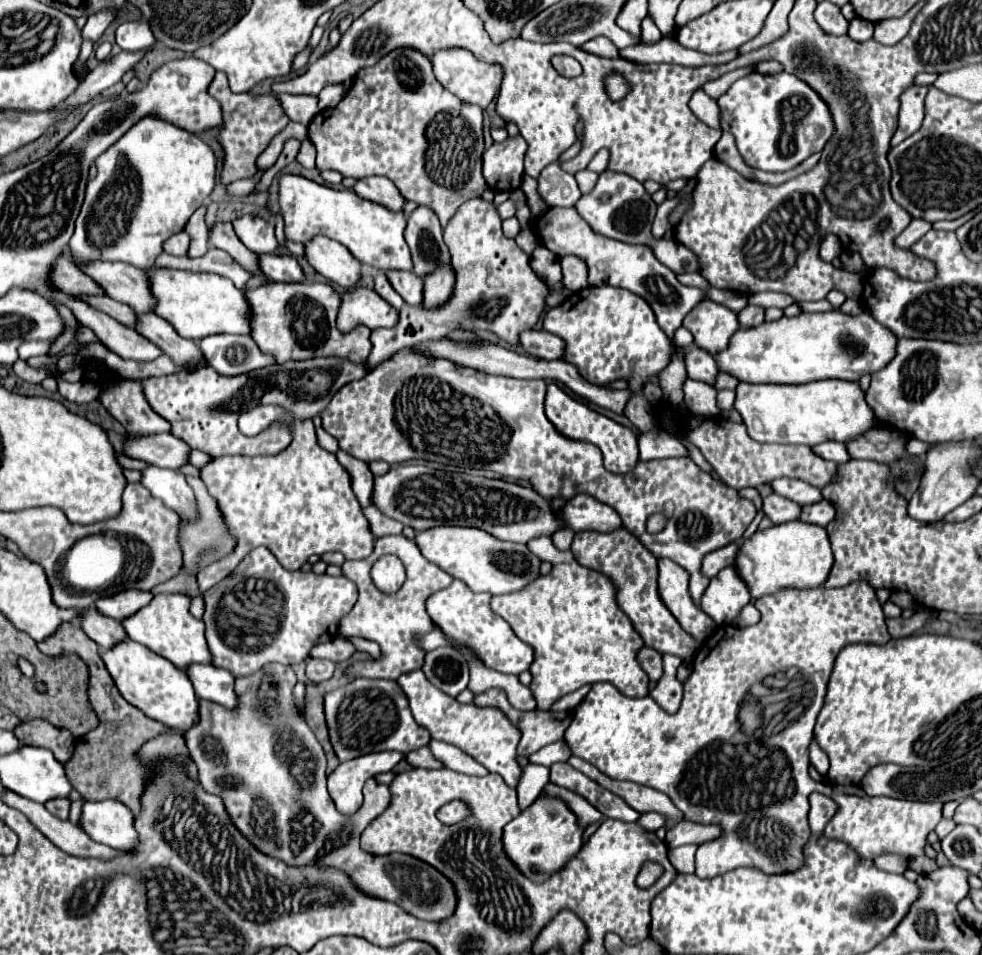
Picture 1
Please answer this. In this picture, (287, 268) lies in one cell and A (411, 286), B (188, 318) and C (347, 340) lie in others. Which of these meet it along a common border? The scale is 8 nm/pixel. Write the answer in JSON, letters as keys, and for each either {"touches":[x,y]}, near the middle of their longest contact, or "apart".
{"A":"apart","B":"apart","C":{"touches":[287,283]}}

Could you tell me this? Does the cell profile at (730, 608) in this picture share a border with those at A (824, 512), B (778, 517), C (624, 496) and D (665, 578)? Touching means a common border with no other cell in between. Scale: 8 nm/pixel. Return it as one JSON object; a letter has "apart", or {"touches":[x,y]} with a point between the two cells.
{"A":"apart","B":"apart","C":{"touches":[704,592]},"D":{"touches":[708,615]}}

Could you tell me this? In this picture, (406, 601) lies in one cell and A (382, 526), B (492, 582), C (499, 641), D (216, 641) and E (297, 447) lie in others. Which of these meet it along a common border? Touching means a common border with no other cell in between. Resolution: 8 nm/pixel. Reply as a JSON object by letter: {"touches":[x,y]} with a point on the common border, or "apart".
{"A":{"touches":[389,534]},"B":{"touches":[433,561]},"C":{"touches":[429,597]},"D":{"touches":[354,602]},"E":{"touches":[365,557]}}

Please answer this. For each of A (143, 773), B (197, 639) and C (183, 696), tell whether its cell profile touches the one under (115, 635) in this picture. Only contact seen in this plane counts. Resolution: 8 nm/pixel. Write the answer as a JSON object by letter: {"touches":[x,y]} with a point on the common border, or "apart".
{"A":{"touches":[90,637]},"B":{"touches":[125,630]},"C":{"touches":[115,645]}}

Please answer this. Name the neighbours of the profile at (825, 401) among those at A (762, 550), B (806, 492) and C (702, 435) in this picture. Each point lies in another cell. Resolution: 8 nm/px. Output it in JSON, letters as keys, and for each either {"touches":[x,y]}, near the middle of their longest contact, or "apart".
{"A":"apart","B":"apart","C":{"touches":[771,443]}}

